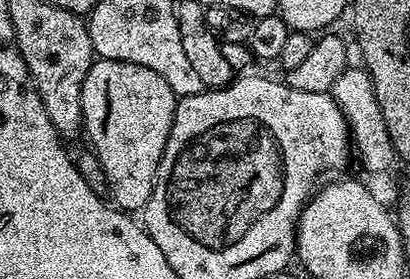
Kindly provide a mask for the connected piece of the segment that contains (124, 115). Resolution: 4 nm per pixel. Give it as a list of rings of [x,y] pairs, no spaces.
[[[96,58],[85,77],[83,92],[79,94],[83,102],[82,126],[85,131],[87,127],[87,135],[92,143],[90,146],[100,159],[101,168],[108,179],[110,202],[120,211],[142,212],[153,193],[157,169],[161,165],[161,157],[165,153],[175,116],[177,94],[175,95],[171,85],[168,79],[153,73],[153,69],[145,69],[145,65],[126,63],[120,59]]]

